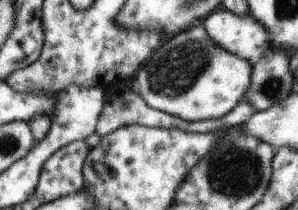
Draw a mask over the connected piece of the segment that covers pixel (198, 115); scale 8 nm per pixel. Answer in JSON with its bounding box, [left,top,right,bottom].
[133,23,253,122]

